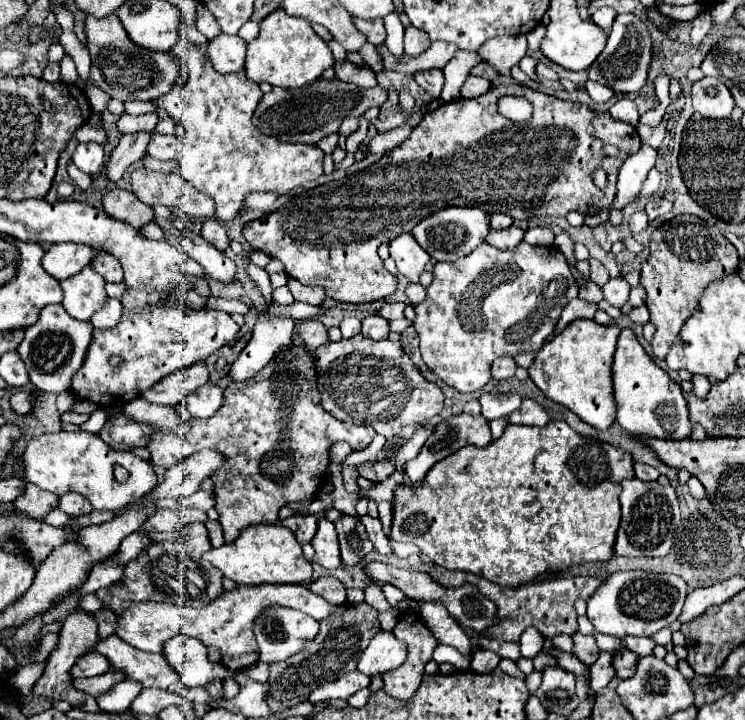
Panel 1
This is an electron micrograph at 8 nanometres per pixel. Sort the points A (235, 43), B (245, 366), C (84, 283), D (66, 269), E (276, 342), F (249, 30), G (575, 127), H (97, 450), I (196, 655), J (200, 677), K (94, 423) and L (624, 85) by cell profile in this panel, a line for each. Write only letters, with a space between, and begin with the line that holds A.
A
B E
C
D
F
G
H
I J
K
L

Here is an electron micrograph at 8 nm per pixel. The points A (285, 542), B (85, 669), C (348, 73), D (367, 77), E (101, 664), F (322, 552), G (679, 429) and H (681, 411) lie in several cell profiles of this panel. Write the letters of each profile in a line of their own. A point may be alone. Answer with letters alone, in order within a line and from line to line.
A
B E
C D
F
G H

